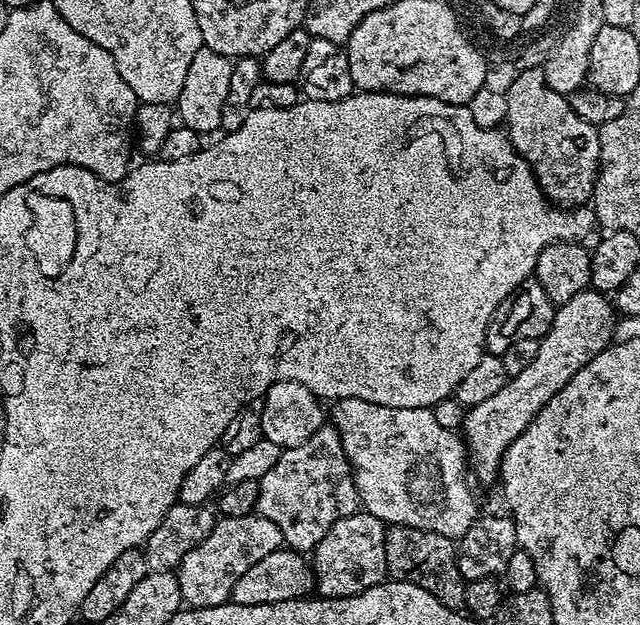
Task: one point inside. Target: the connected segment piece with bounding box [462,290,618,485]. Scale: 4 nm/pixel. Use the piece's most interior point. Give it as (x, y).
(582, 327)

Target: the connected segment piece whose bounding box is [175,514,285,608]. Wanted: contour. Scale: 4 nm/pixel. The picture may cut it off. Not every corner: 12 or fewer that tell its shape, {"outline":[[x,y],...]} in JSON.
{"outline":[[259,514],[217,519],[175,569],[189,608],[222,606],[234,582],[285,547]]}

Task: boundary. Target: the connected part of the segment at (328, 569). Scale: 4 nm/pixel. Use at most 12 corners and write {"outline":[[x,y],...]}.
{"outline":[[357,510],[310,553],[317,597],[389,579],[386,526]]}

